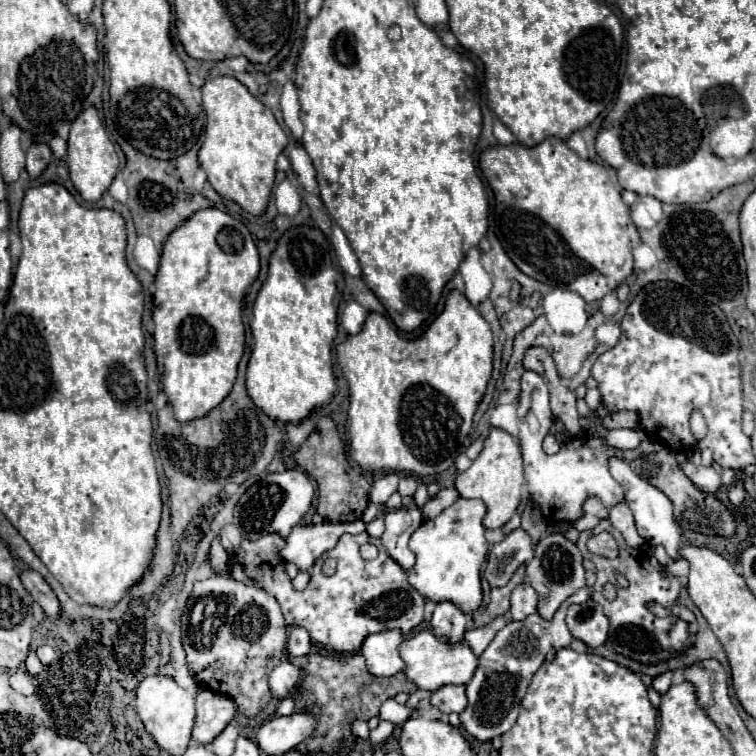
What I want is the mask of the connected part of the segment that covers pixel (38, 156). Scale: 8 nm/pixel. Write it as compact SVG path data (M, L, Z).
M35 143L27 149L27 171L31 177L37 177L53 159L53 153L47 143Z

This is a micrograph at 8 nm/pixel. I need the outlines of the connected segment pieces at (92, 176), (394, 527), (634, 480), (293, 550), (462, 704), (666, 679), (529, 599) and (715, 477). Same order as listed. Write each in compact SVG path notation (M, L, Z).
M87 107L71 125L69 139L67 139L67 165L69 165L71 181L85 201L101 199L101 195L109 189L115 173L119 171L119 159L115 147L109 141L95 107Z
M401 507L385 513L385 533L381 537L385 551L401 569L409 571L415 565L415 555L407 547L411 533L421 525L423 515L419 507Z
M611 457L609 459L609 471L613 475L613 479L623 487L625 491L625 501L629 503L633 515L635 515L635 525L637 525L637 533L641 537L645 537L645 541L649 541L649 545L663 545L665 551L669 553L671 559L679 559L679 547L681 547L681 527L675 523L673 519L673 505L667 499L667 495L663 491L659 491L657 487L653 487L651 483L647 483L645 479L641 479L625 459L619 457Z
M358 519L354 522L309 523L309 525L295 525L287 537L287 545L281 551L281 557L285 561L295 563L299 569L309 569L315 559L333 549L339 537L344 533L358 534L366 530L366 524Z
M443 685L431 693L431 705L441 713L461 713L467 707L465 685Z
M663 671L663 673L655 675L655 679L653 679L653 689L655 689L659 695L663 695L663 693L669 689L669 685L671 685L671 677L673 677L673 671Z
M521 583L511 593L511 617L513 621L521 621L527 615L537 611L537 593L529 583Z
M675 451L677 463L683 469L683 473L703 491L707 493L715 493L721 487L721 475L713 469L713 467L703 467L703 465L695 465L689 461L685 451Z

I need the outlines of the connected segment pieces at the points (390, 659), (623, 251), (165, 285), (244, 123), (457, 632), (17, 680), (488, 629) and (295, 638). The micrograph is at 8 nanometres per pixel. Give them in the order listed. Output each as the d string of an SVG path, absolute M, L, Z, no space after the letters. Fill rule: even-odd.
M399 629L379 631L375 635L369 635L361 647L363 657L367 659L369 673L377 677L393 677L395 673L405 669L405 663L399 655L399 645L407 637Z
M547 137L535 147L521 143L487 147L479 157L479 167L493 191L495 235L509 259L529 277L549 285L579 293L587 303L603 299L627 275L633 273L631 251L641 243L637 227L629 219L629 207L621 199L621 191L611 183L601 163L581 159L563 139Z
M215 207L201 209L185 219L165 241L161 251L161 263L155 275L155 355L163 367L161 383L163 391L173 407L177 421L191 421L207 415L217 407L231 391L237 365L243 353L245 327L241 323L241 303L247 285L255 281L259 273L259 253L247 227L225 211Z
M217 75L201 87L201 107L207 115L205 141L199 149L199 163L211 187L225 199L239 203L251 215L265 213L275 181L277 155L287 145L287 135L275 115L257 101L235 77Z
M439 601L433 611L431 625L433 625L433 633L441 641L459 643L467 627L467 615L461 609L457 609L457 605L453 605L451 601Z
M17 671L11 675L11 687L23 695L31 695L33 693L33 677L25 671Z
M497 615L497 617L493 617L487 625L477 627L477 629L469 629L469 631L465 633L467 645L469 645L477 655L481 655L481 653L485 651L485 647L493 641L493 637L497 635L497 631L507 625L507 621L509 621L507 615Z
M295 627L289 631L289 637L287 637L287 653L293 655L293 657L303 657L311 651L311 639L309 639L309 633L301 627Z

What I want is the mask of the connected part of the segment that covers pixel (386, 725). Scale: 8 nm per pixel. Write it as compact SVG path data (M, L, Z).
M381 720L379 725L370 731L370 742L372 746L383 744L395 730L395 725L389 721Z

